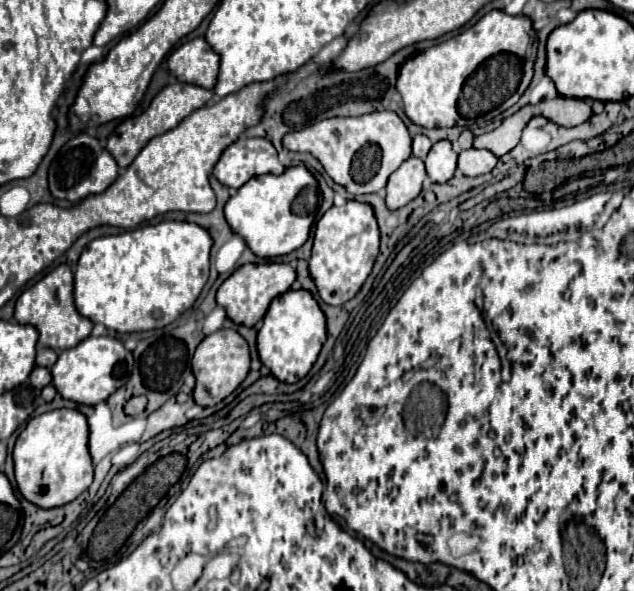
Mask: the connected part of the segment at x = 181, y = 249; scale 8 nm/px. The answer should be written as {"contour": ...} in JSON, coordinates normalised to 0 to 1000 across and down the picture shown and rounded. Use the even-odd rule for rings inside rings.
{"contour":[[[254,374],[188,398],[153,401],[131,421],[121,445],[118,519],[147,547],[162,547],[188,563],[267,550],[311,509],[326,479],[333,418],[330,391],[295,374]],[[241,526],[254,526],[257,536],[244,540]]]}

